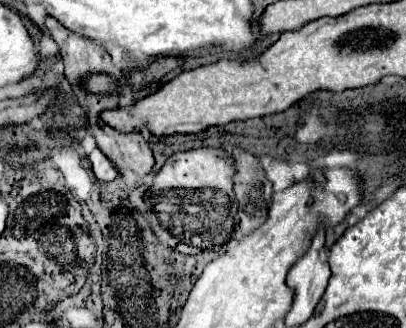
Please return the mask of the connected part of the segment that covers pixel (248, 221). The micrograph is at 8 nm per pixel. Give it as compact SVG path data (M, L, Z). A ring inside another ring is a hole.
M228 151L234 157L234 193L238 199L239 229L246 235L266 221L272 201L272 183L258 157L248 151Z

